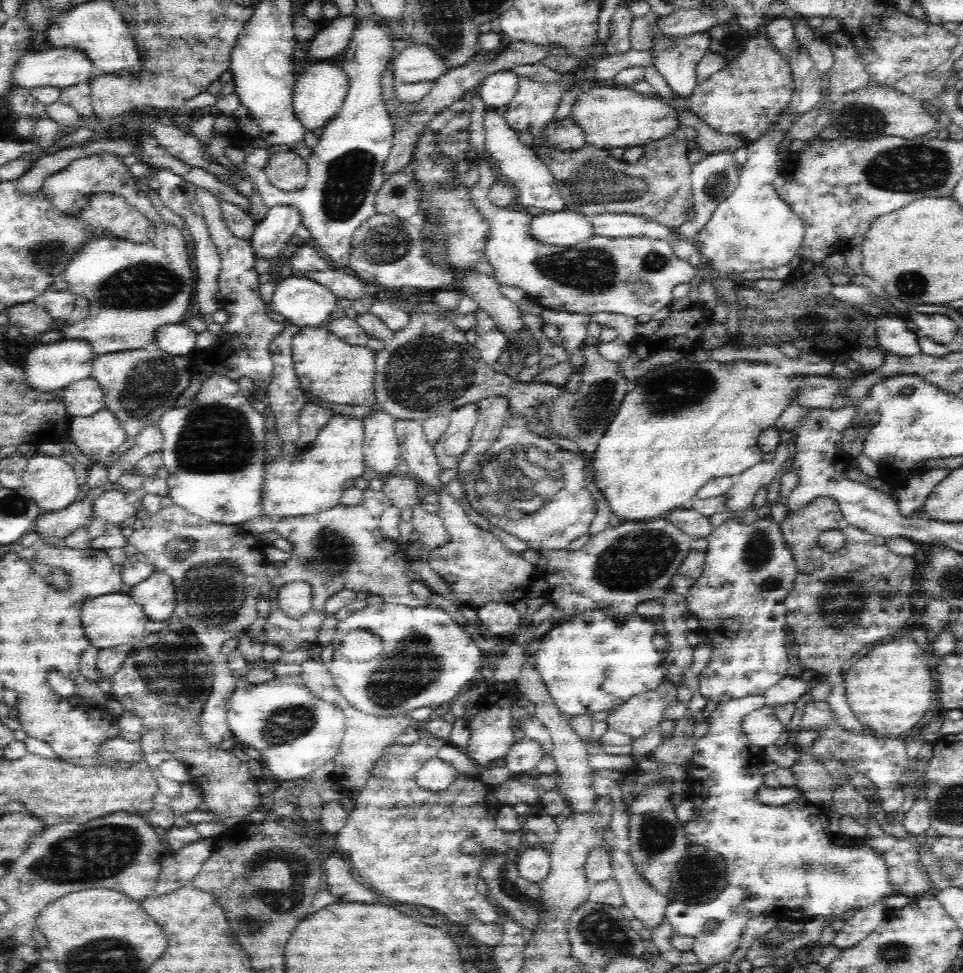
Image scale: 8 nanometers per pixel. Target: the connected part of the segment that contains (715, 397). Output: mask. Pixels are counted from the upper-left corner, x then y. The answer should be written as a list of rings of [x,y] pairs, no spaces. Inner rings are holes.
[[[709,359],[707,362],[692,363],[684,360],[676,365],[664,367],[654,376],[651,376],[642,386],[631,387],[628,395],[623,401],[622,407],[614,420],[608,426],[608,430],[604,432],[604,436],[600,439],[598,450],[596,450],[596,459],[588,463],[590,471],[595,477],[595,482],[602,494],[606,496],[608,504],[613,511],[622,520],[626,521],[648,521],[652,519],[662,518],[669,512],[680,509],[692,509],[694,496],[710,482],[716,478],[726,478],[726,476],[736,476],[742,474],[746,470],[750,470],[752,466],[762,462],[763,452],[758,447],[758,436],[770,428],[776,428],[780,416],[799,402],[801,394],[802,378],[800,376],[792,376],[786,374],[780,366],[772,364],[772,362],[746,362],[746,360],[736,360],[736,362],[716,362]]]

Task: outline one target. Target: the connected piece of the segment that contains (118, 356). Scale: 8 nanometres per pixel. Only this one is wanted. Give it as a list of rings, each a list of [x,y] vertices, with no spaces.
[[[158,345],[97,356],[91,376],[104,392],[104,406],[118,417],[128,433],[128,442],[123,448],[127,450],[144,425],[157,423],[163,412],[173,408],[176,398],[190,384],[190,364],[189,356],[169,354]]]

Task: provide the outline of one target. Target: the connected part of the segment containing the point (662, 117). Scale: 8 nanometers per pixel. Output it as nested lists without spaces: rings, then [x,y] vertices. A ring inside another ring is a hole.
[[[598,87],[580,94],[573,105],[574,119],[586,130],[588,144],[599,148],[646,146],[673,136],[681,126],[676,107],[656,93],[639,93],[630,87]]]

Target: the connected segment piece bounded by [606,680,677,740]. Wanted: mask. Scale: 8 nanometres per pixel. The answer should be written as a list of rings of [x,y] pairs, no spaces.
[[[664,680],[654,690],[636,694],[617,707],[617,711],[606,720],[608,728],[623,732],[634,740],[642,738],[657,728],[663,706],[676,699],[673,683]]]

